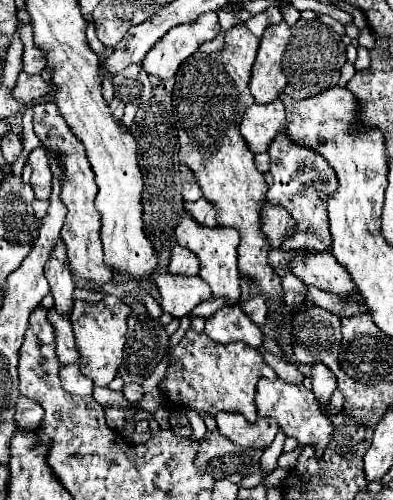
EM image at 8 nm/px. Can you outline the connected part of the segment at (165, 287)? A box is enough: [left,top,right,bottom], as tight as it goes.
[153,273,211,319]

